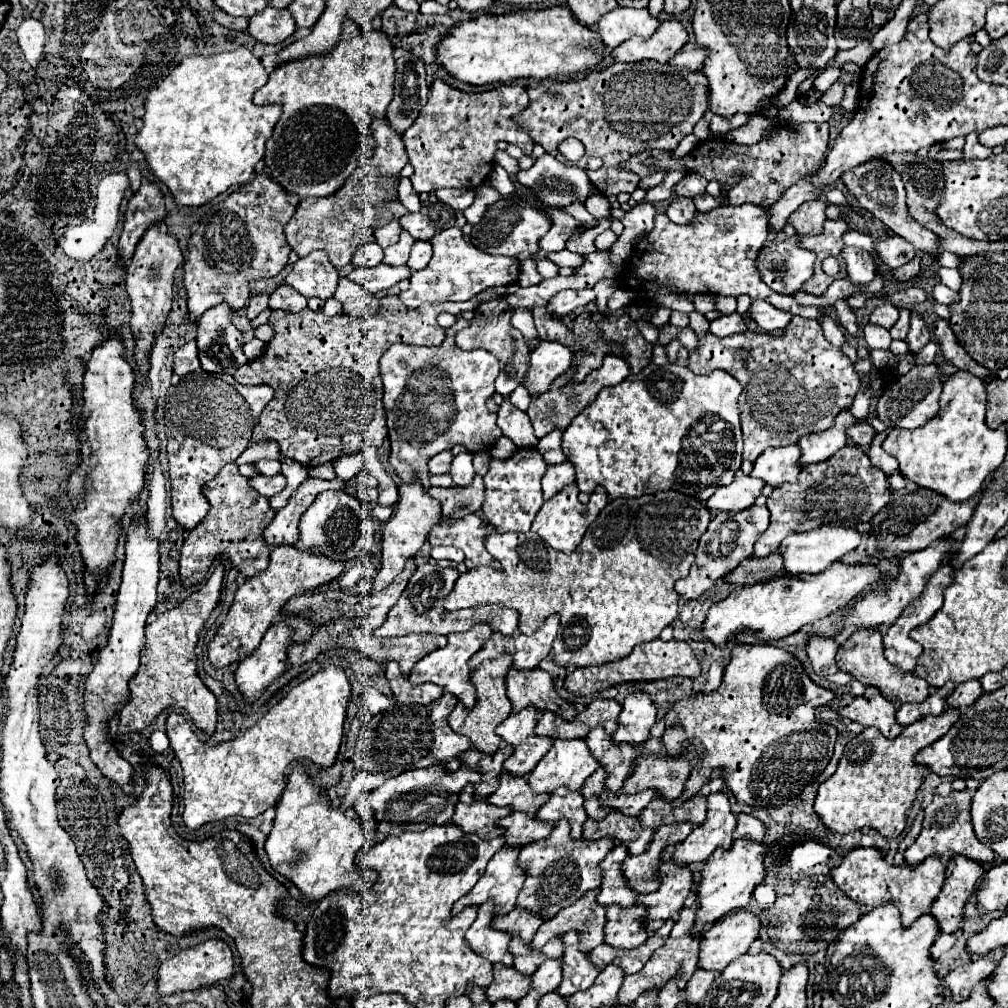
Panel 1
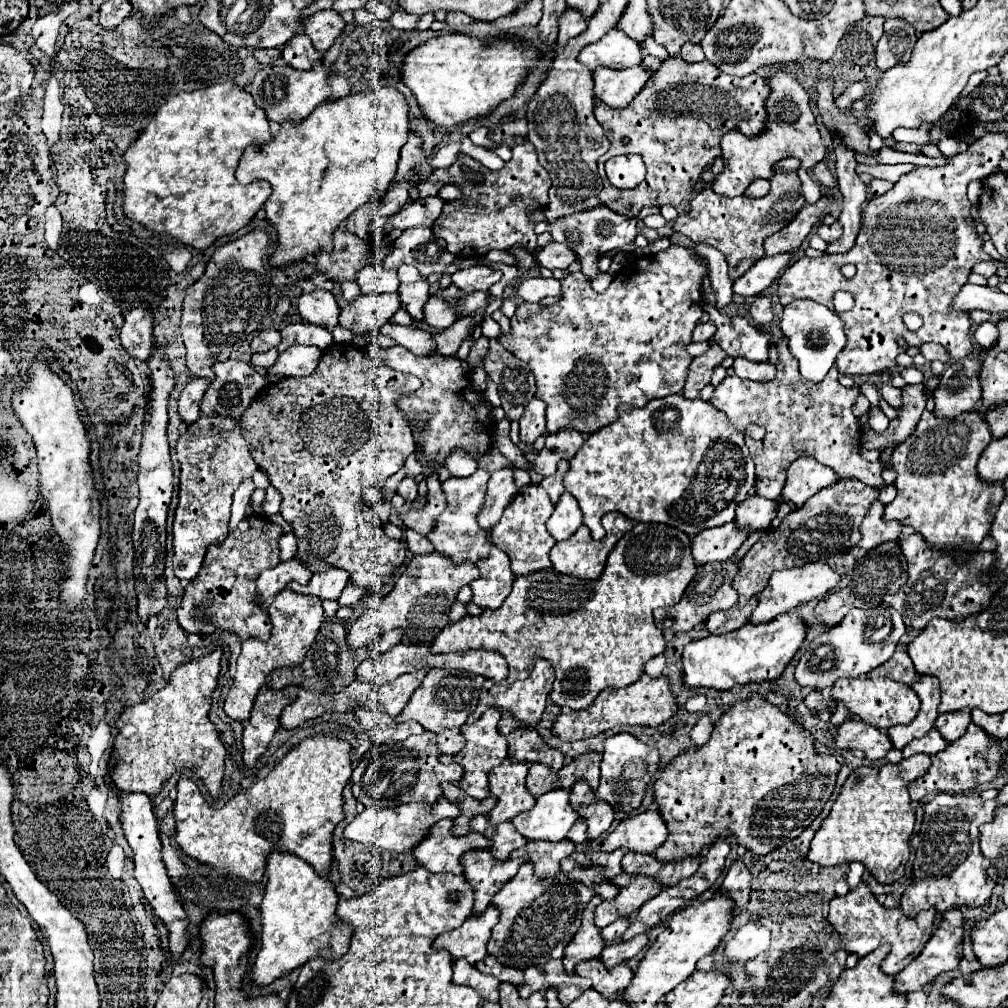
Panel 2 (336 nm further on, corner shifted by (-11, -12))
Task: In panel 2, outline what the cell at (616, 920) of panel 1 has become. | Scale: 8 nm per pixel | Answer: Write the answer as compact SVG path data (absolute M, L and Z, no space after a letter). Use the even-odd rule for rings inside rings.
M587 960L577 964L575 974L587 976L593 982L593 990L601 992L603 996L617 996L625 990L629 980L633 978L633 970L627 964L619 964L615 968L605 968L601 960Z

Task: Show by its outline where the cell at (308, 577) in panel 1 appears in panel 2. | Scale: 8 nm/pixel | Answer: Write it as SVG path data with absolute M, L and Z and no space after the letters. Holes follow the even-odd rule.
M293 590L279 592L273 598L273 602L269 604L267 612L269 612L269 620L271 620L271 638L267 642L261 642L257 638L249 638L243 642L243 650L237 660L237 674L235 674L233 686L223 704L225 714L237 722L243 722L249 718L255 696L257 696L259 688L267 684L273 670L301 666L301 660L305 660L305 654L311 648L311 644L319 632L319 626L325 620L319 598L301 596L301 594L295 594Z

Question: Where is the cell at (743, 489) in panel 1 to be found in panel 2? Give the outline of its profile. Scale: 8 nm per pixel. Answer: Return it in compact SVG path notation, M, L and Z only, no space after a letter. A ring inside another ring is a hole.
M735 522L719 528L709 528L691 538L691 556L697 566L705 566L709 562L723 562L739 550L745 538L745 532L737 532Z

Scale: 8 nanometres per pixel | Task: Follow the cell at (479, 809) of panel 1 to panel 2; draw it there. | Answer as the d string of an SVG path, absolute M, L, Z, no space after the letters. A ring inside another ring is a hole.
M439 820L437 824L433 824L429 836L425 836L425 840L421 840L421 844L417 844L417 848L413 850L413 856L419 866L427 868L433 874L461 874L461 854L475 848L487 850L491 846L491 840L477 832L469 832L461 838L455 838L451 834L451 828L453 820Z

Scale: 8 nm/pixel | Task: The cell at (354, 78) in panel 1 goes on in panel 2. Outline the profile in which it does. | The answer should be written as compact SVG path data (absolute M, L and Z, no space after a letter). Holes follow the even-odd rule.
M393 86L379 90L365 90L361 94L349 94L341 100L323 102L317 106L301 124L283 122L279 134L265 148L247 148L243 154L237 180L241 184L251 184L255 180L265 180L271 184L273 192L265 202L265 218L275 226L277 248L269 262L275 268L285 268L295 262L303 262L307 254L317 254L319 250L333 250L333 232L343 220L347 220L359 206L369 202L375 192L385 192L391 184L399 152L409 136L407 102L401 92Z

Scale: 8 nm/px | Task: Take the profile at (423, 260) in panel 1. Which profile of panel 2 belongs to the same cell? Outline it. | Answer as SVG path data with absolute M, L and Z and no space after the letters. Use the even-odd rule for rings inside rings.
M413 282L401 284L397 294L401 296L401 308L415 320L421 322L425 316L425 304L429 302L429 284L427 282Z

